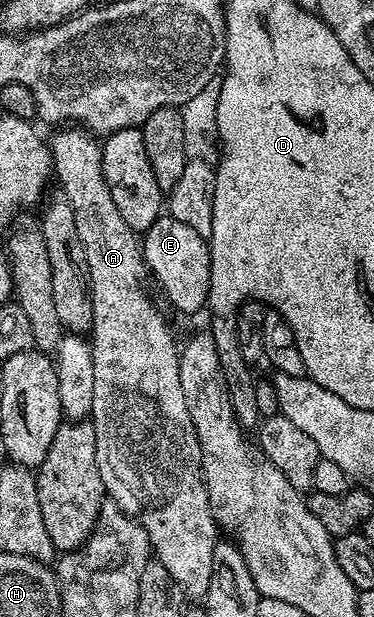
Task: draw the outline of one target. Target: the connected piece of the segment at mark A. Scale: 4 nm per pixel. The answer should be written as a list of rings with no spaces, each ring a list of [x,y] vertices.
[[[67,126],[56,132],[59,133],[53,138],[50,137],[49,140],[53,176],[57,184],[59,180],[58,187],[69,198],[69,202],[73,206],[73,214],[77,217],[77,234],[81,234],[81,246],[85,246],[87,273],[91,276],[91,289],[93,290],[93,326],[89,333],[93,350],[93,406],[89,419],[97,438],[97,470],[101,470],[103,490],[109,497],[110,503],[119,507],[126,516],[136,517],[142,524],[149,534],[152,553],[161,562],[161,566],[165,566],[165,570],[169,570],[169,574],[179,583],[184,593],[188,597],[202,597],[209,590],[209,578],[213,578],[213,550],[217,539],[217,525],[215,514],[211,511],[207,483],[203,481],[201,446],[197,442],[193,418],[189,414],[189,406],[185,402],[185,390],[181,390],[181,374],[179,373],[181,348],[178,343],[175,345],[175,336],[171,333],[166,318],[159,313],[158,306],[151,301],[151,296],[147,293],[146,286],[143,285],[143,279],[148,279],[149,276],[143,258],[143,245],[137,233],[125,223],[125,218],[121,218],[121,210],[117,210],[117,202],[113,202],[113,194],[109,190],[107,179],[103,173],[103,150],[100,141],[92,133],[79,126]]]

